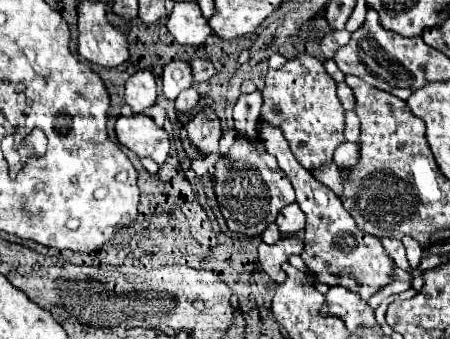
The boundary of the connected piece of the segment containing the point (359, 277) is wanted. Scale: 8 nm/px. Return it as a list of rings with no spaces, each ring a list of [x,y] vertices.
[[[257,124],[257,130],[265,140],[267,152],[271,152],[277,158],[281,170],[291,180],[295,194],[297,194],[297,204],[307,216],[305,238],[303,238],[305,248],[301,252],[303,262],[327,286],[340,285],[348,290],[353,290],[353,292],[359,292],[359,296],[363,296],[363,300],[369,300],[377,290],[389,286],[393,282],[391,276],[393,276],[395,262],[385,252],[381,240],[359,230],[355,220],[341,206],[341,200],[325,184],[315,180],[313,174],[309,170],[305,170],[295,160],[295,156],[289,150],[289,144],[283,138],[283,132],[279,132],[279,128],[271,128],[269,124]]]

